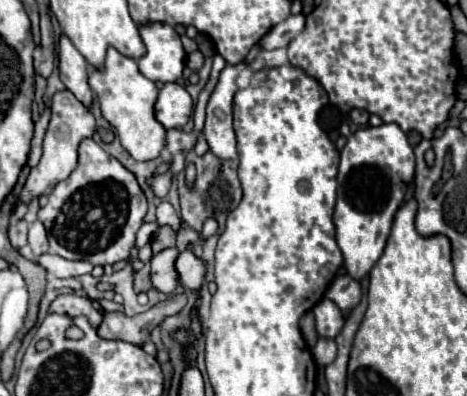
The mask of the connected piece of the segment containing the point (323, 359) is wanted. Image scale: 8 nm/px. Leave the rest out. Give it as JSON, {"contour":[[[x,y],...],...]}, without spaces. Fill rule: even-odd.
{"contour":[[[320,338],[316,342],[316,346],[312,348],[312,356],[314,356],[316,364],[328,366],[336,358],[336,342],[332,338]]]}

